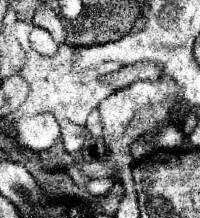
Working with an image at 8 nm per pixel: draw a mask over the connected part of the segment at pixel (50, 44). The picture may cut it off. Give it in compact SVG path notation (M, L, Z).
M34 28L32 30L32 34L30 34L30 44L32 44L32 48L38 52L38 54L42 54L42 56L54 56L56 54L56 50L58 50L58 44L52 40L52 36L46 32L46 30L42 30L42 28Z

